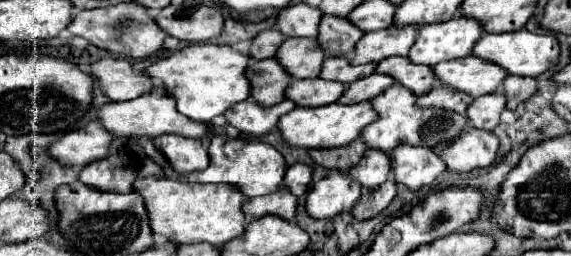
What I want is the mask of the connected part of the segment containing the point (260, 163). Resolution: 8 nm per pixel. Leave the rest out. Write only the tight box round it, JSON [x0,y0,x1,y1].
[187,134,287,198]

